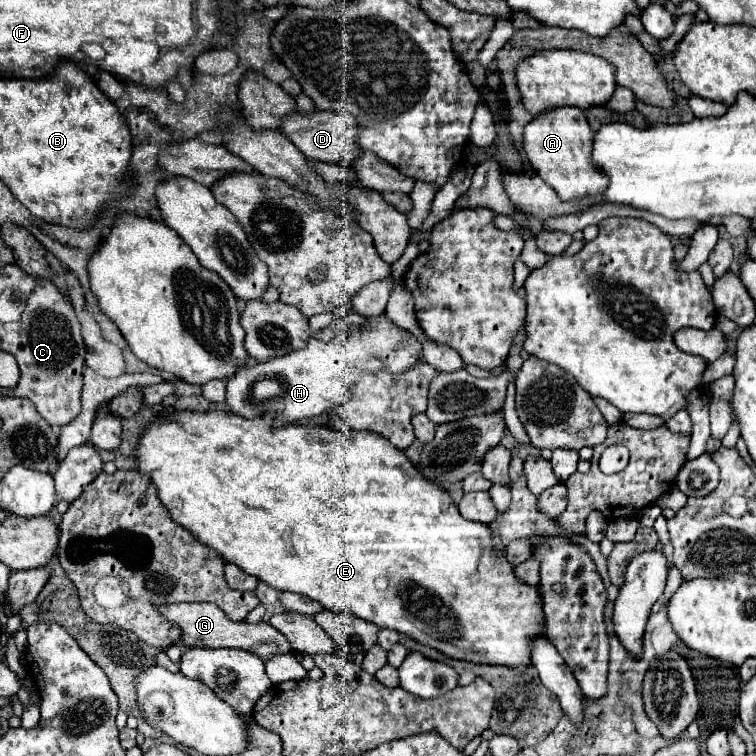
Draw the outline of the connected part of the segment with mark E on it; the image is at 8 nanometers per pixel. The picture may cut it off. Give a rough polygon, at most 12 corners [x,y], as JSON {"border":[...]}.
{"border":[[176,412],[132,452],[228,564],[460,660],[536,586],[386,438]]}

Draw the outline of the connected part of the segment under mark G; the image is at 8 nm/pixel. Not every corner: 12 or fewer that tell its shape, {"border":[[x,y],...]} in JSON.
{"border":[[168,604],[186,646],[240,648],[264,662],[292,652],[266,622],[232,622],[216,604]]}

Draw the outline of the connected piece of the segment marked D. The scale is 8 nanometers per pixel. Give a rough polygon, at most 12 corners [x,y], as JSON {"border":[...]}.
{"border":[[292,114],[280,132],[308,158],[348,166],[356,120]]}

